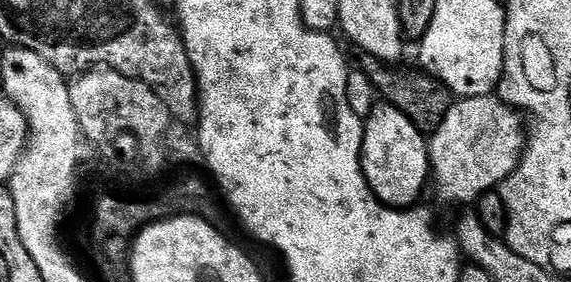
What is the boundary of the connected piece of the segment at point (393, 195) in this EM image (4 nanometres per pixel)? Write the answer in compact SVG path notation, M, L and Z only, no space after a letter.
M386 101L376 103L364 119L362 156L363 177L374 196L387 207L414 207L423 186L429 182L430 160L424 133L403 111Z

